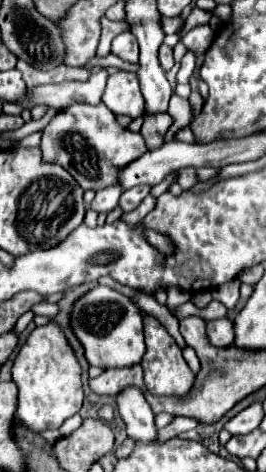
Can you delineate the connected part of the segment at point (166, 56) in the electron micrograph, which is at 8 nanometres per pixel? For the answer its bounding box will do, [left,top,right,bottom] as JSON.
[159,45,173,73]

